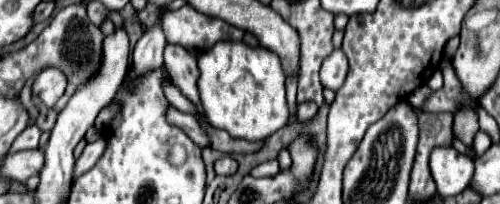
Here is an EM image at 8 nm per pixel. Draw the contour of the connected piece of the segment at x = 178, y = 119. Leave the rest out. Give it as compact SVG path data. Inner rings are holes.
M168 105L168 109L166 109L166 119L168 119L170 125L180 127L180 129L182 129L198 147L206 147L206 145L208 145L208 139L206 139L204 131L200 129L198 121L196 121L192 115L182 113L182 111L178 111L176 107Z

